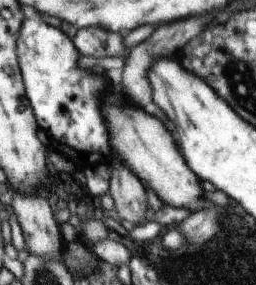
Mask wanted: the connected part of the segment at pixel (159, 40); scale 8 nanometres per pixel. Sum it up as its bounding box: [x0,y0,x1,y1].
[120,16,210,106]

